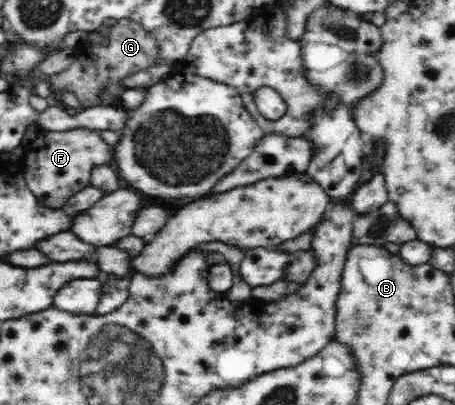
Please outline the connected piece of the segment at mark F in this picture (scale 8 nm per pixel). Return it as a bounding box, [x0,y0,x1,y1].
[24,127,113,207]

